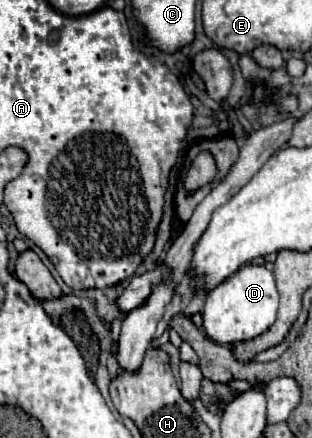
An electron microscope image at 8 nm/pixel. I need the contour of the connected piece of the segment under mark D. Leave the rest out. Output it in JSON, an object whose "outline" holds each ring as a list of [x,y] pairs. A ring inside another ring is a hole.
{"outline":[[[245,265],[225,283],[217,285],[211,293],[207,293],[207,303],[203,311],[205,335],[219,345],[233,345],[239,341],[255,339],[275,323],[277,305],[279,293],[273,273],[261,265]]]}

